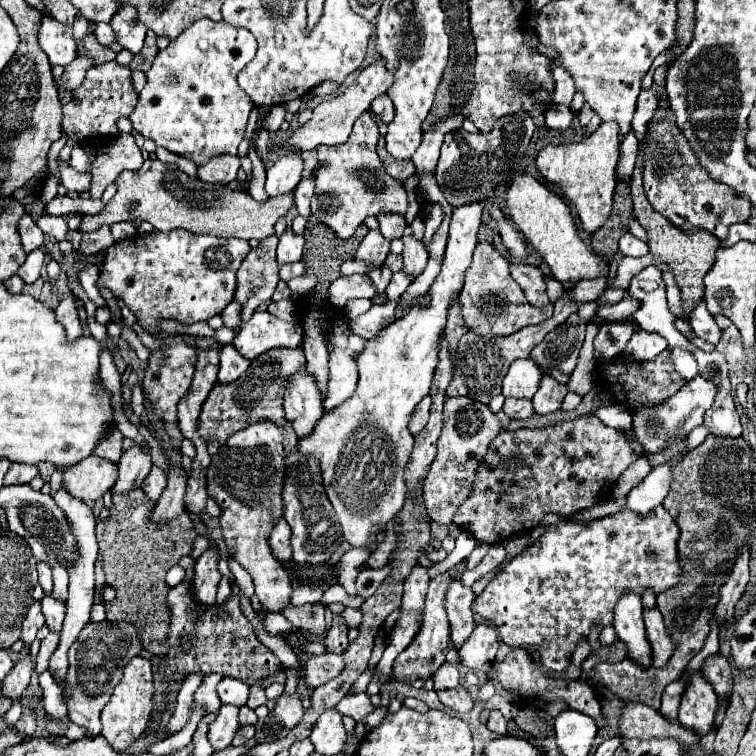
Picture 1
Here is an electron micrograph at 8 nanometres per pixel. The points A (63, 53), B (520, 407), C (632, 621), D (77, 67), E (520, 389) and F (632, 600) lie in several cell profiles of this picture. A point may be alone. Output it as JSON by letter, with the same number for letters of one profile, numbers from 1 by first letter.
{"A":1,"B":2,"C":3,"D":4,"E":5,"F":3}

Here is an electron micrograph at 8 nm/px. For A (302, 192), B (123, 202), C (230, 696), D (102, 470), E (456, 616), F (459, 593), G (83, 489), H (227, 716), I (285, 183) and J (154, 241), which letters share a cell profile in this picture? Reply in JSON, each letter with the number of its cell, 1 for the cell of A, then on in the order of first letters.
{"A":1,"B":2,"C":3,"D":4,"E":5,"F":5,"G":4,"H":6,"I":7,"J":8}

